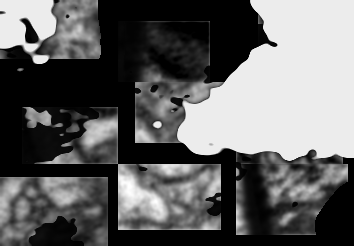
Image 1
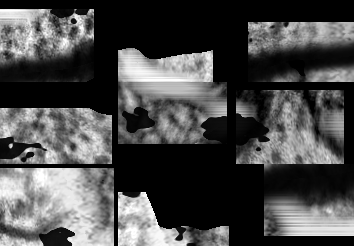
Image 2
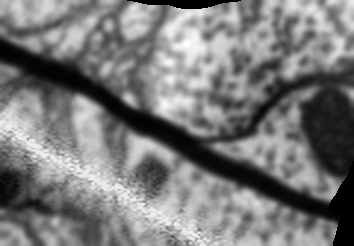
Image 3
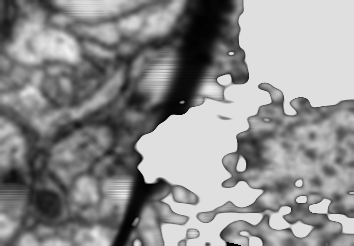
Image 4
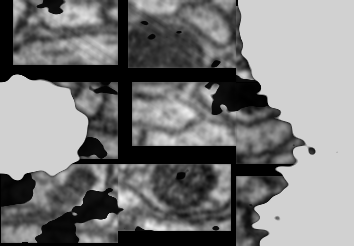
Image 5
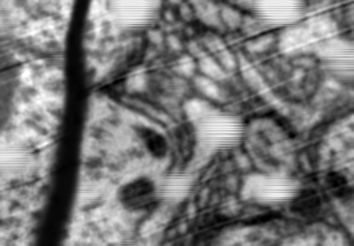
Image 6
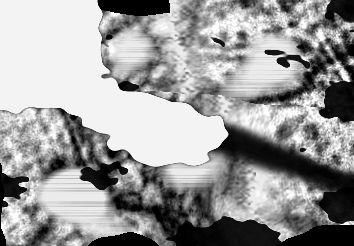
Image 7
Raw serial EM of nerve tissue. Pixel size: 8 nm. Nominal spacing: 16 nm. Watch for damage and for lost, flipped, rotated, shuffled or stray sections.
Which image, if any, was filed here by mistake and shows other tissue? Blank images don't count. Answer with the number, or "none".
5

